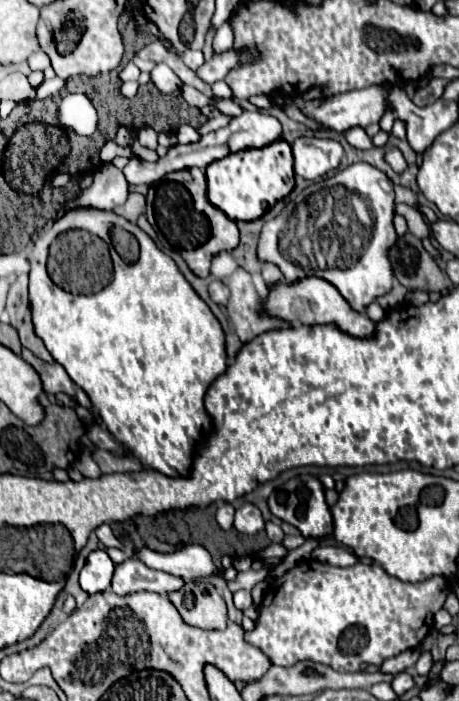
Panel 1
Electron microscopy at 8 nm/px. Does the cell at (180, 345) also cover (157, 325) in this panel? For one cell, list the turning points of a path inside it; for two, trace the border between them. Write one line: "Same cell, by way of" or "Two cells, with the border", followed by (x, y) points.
Same cell, by way of (172, 334)

